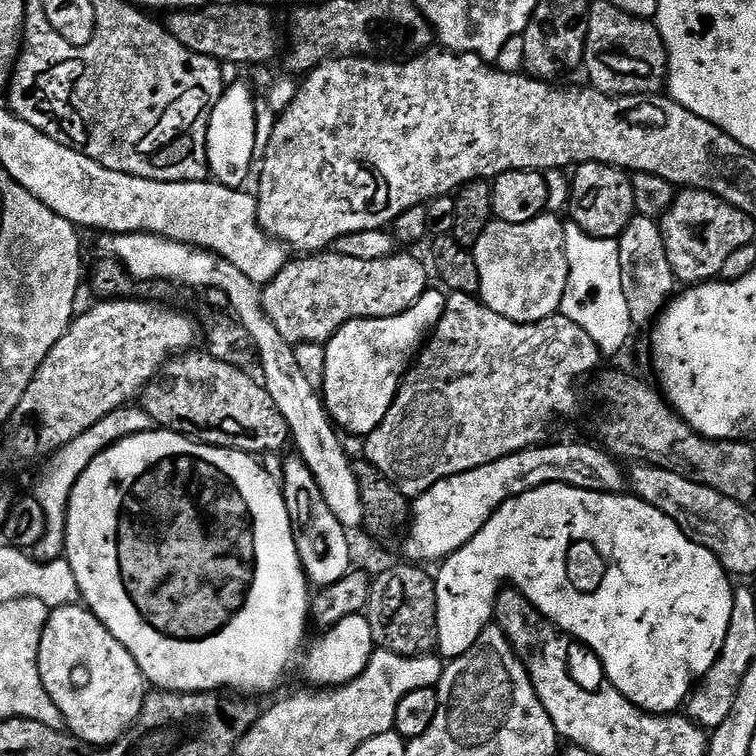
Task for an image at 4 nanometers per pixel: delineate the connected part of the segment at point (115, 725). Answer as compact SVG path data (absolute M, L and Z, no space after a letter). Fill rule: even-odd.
M77 604L49 611L38 666L44 689L58 706L63 723L85 744L107 746L120 738L142 710L146 695L144 671L106 625L87 607Z

